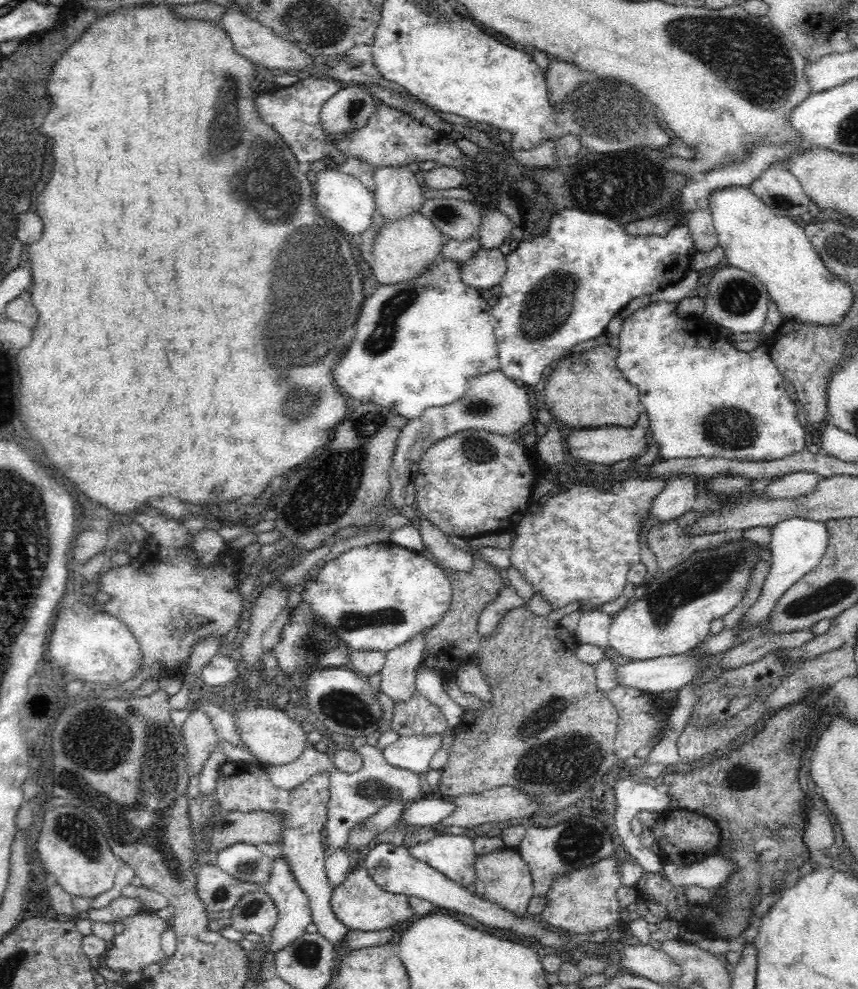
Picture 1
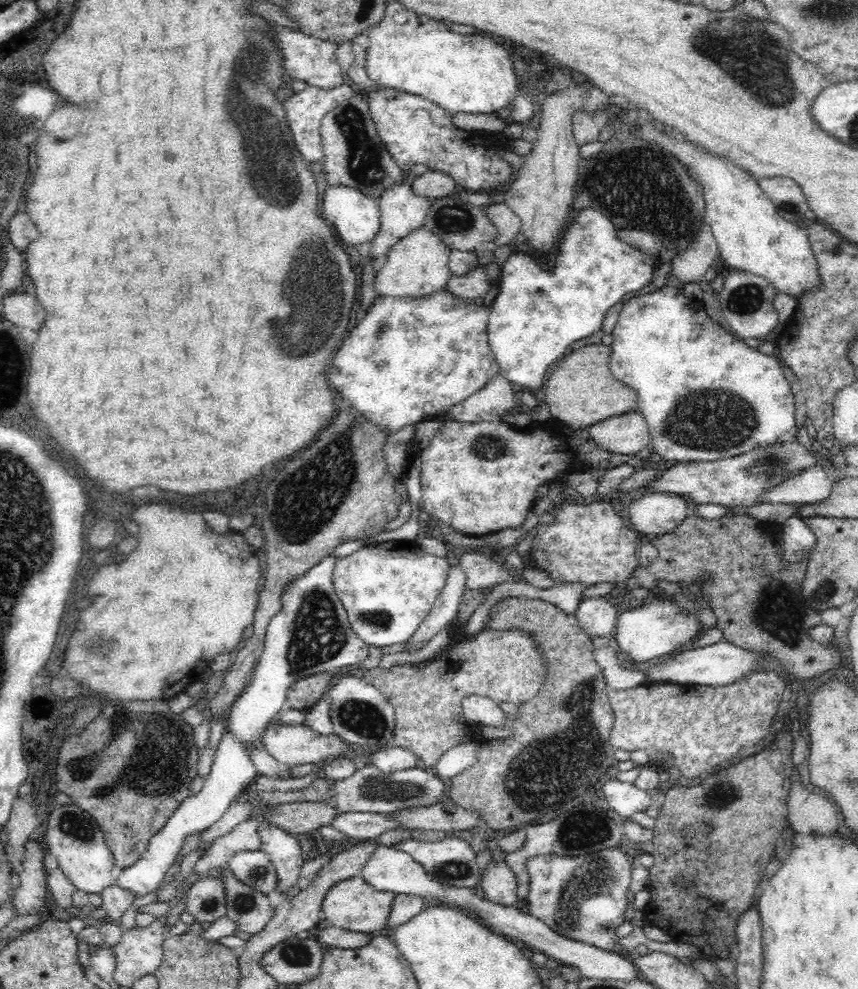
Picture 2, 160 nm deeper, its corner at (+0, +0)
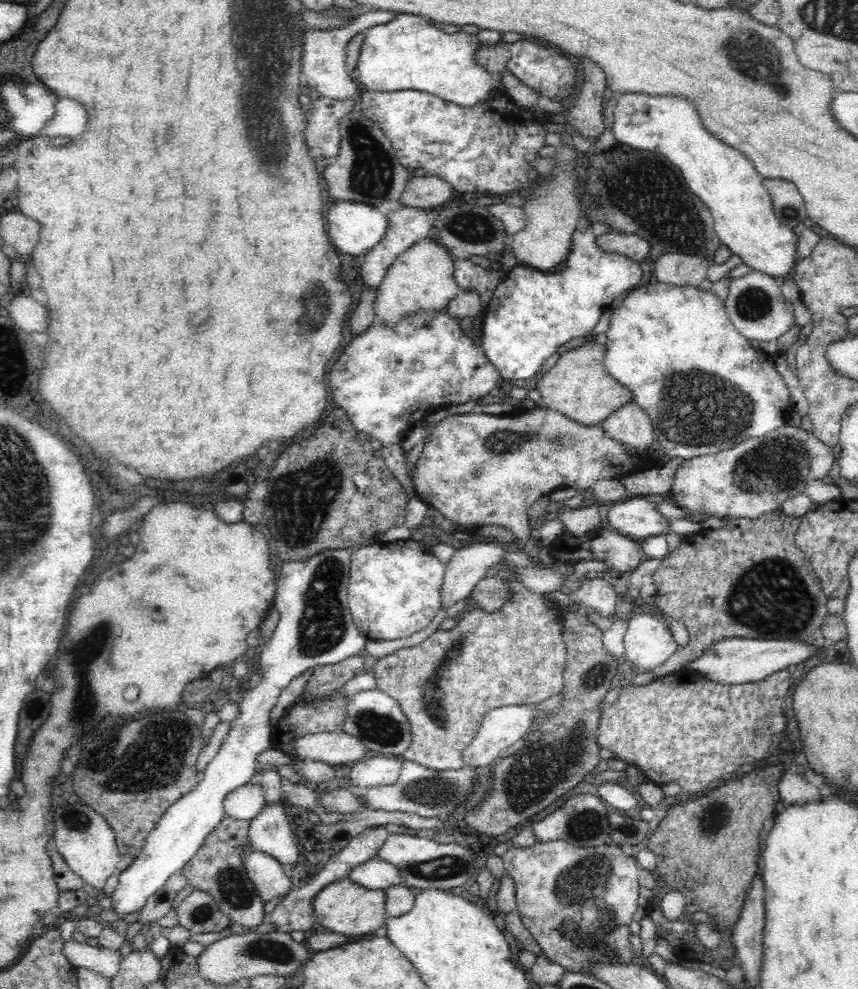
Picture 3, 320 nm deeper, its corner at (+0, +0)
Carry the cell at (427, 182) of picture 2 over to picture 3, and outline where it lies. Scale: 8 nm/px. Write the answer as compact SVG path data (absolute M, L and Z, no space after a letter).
M414 177L407 182L396 206L422 208L430 212L432 207L453 201L454 189L438 177Z

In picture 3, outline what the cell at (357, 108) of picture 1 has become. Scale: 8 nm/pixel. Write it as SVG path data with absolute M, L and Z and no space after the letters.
M358 110L341 120L339 133L341 150L324 172L330 196L378 207L385 215L396 210L398 198L408 182L408 171L400 162L390 140L376 123Z

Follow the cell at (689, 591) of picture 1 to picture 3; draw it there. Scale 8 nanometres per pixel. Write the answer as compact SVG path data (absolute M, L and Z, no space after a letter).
M636 614L630 618L623 645L626 660L638 670L643 668L645 671L665 663L679 647L668 628L648 614Z

